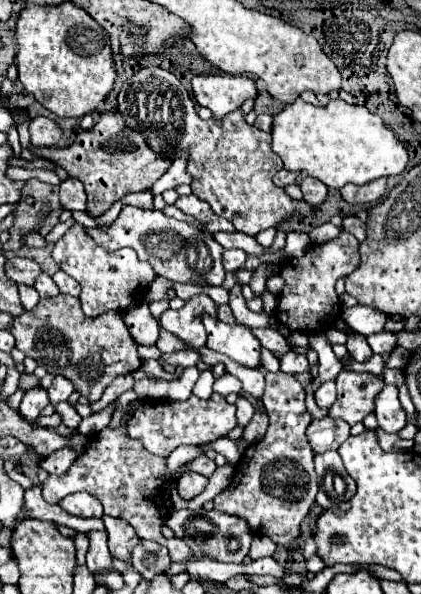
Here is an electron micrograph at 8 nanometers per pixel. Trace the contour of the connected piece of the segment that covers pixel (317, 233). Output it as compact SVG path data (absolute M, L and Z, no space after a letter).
M328 222L313 229L309 233L309 237L313 243L322 244L338 237L342 230L343 227L336 227Z

